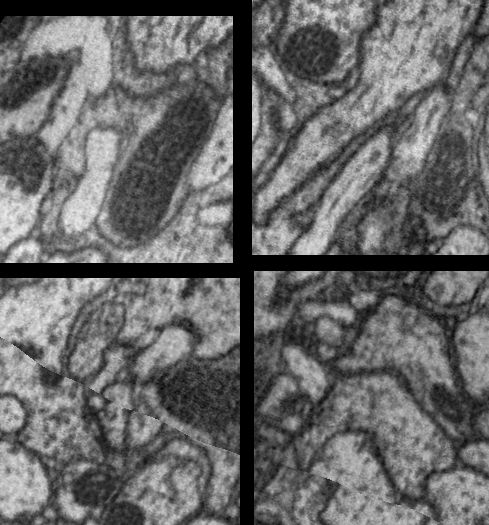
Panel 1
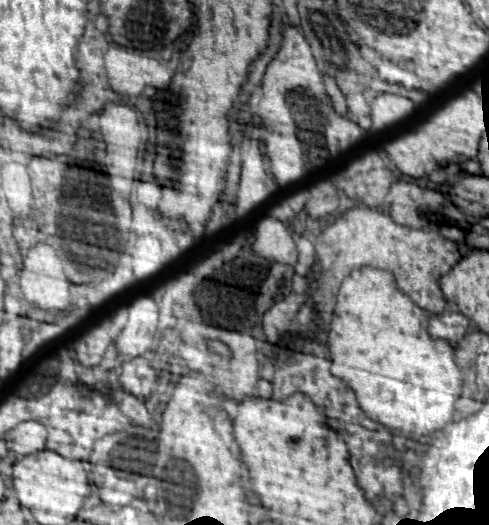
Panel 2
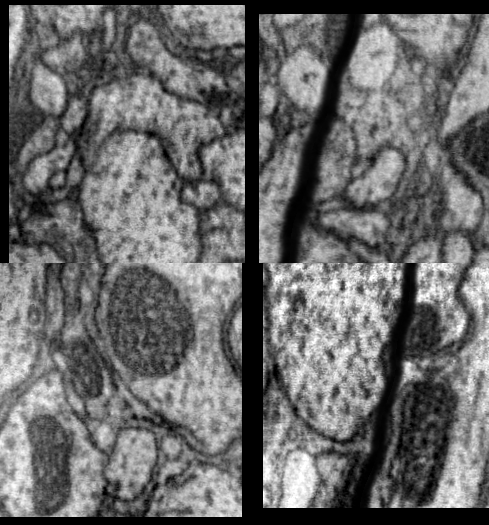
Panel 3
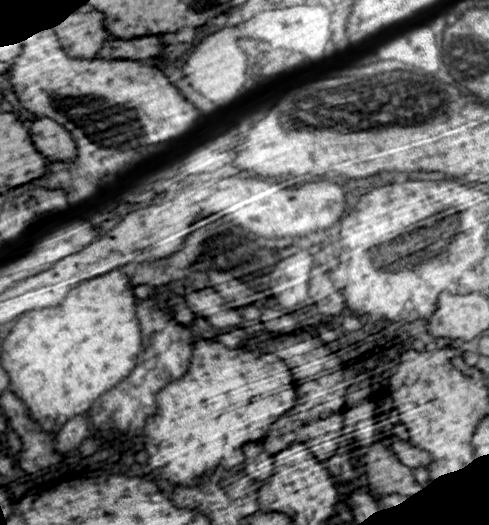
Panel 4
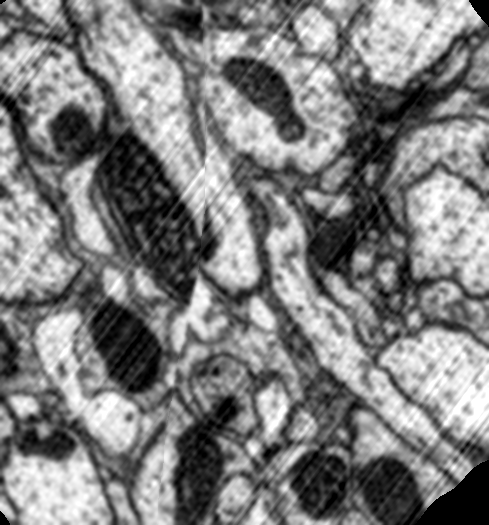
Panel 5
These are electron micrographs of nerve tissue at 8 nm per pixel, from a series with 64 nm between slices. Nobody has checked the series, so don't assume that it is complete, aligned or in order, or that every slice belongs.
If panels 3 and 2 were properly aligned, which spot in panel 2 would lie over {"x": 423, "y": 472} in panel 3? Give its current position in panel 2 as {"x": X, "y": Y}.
{"x": 175, "y": 169}

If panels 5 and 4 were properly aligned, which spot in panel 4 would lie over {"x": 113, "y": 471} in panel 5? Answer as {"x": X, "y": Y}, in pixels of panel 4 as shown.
{"x": 155, "y": 48}

